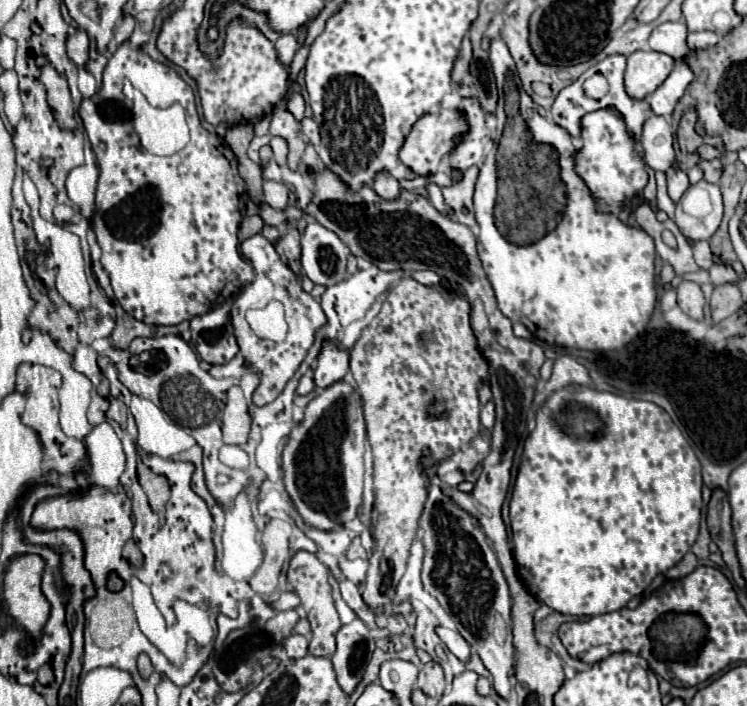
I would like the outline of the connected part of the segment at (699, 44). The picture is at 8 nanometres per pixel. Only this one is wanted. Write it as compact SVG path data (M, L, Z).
M700 31L700 33L688 33L688 47L690 49L708 49L712 45L716 45L720 41L720 37L712 31Z

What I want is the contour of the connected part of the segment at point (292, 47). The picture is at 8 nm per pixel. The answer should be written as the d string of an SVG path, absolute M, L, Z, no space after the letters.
M288 33L288 35L282 35L274 45L276 45L276 51L278 51L278 55L280 55L280 61L282 61L284 65L288 65L288 63L292 61L296 49L298 49L296 35L290 35L290 33Z

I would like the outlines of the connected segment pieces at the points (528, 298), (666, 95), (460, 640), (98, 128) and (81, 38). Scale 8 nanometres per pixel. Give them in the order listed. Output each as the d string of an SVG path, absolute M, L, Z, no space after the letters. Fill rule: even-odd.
M492 37L490 39L490 63L496 75L498 91L502 93L502 99L498 101L496 109L496 119L498 119L498 133L496 141L502 135L504 123L506 123L506 111L504 111L504 83L512 79L516 83L518 95L520 95L520 115L528 125L528 131L536 143L550 145L558 151L560 159L560 179L566 185L566 207L562 213L562 221L556 225L556 229L548 231L542 239L530 245L516 245L508 241L496 227L494 223L494 206L496 203L496 185L498 185L498 175L496 175L496 159L494 151L488 153L480 175L476 183L476 193L474 193L474 209L476 209L476 221L480 225L480 235L478 235L478 255L484 265L484 271L488 275L488 281L492 283L492 289L496 293L498 309L506 313L512 321L524 323L536 337L546 343L554 343L560 347L568 349L586 349L586 351L614 351L620 347L626 347L630 341L641 336L650 321L650 315L656 307L656 269L654 269L654 247L652 239L640 231L640 227L626 227L616 215L604 215L596 211L596 203L592 203L592 195L588 195L588 189L580 179L576 179L574 167L572 167L572 155L576 153L574 139L564 131L560 125L544 119L536 109L530 99L530 95L522 89L518 71L514 65L514 59L502 41L502 37Z
M676 59L672 73L666 77L666 81L654 91L650 93L646 99L652 107L652 111L656 115L666 115L670 117L678 99L682 97L682 93L686 91L688 83L694 79L692 69L688 67L688 63L684 59Z
M436 627L436 635L444 641L444 645L460 659L460 661L468 661L470 657L470 647L466 643L466 639L456 631L456 629L448 629L448 627Z
M124 41L104 67L100 91L94 97L84 99L78 107L78 113L84 121L84 129L100 169L96 211L90 225L102 249L100 263L110 277L116 301L122 305L122 309L142 323L178 325L220 307L236 289L246 287L254 277L252 265L242 257L238 241L238 227L248 201L246 185L238 175L238 161L232 149L224 143L224 139L208 133L200 125L192 87L186 85L174 69L152 61L138 49L130 49L128 41ZM124 79L130 79L132 85L140 89L154 107L166 109L174 103L180 103L186 109L190 143L182 151L170 157L160 157L142 147L132 127L132 103L122 93Z
M74 29L74 31L68 35L66 49L68 49L68 57L70 57L76 65L84 67L86 61L88 61L88 35L86 35L86 31Z

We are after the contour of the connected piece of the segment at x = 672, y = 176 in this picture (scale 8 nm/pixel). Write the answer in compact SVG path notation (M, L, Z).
M670 167L668 171L666 171L666 177L668 177L668 195L674 199L674 201L678 201L680 199L680 195L688 189L688 175L682 171L682 169L678 169L678 167Z

